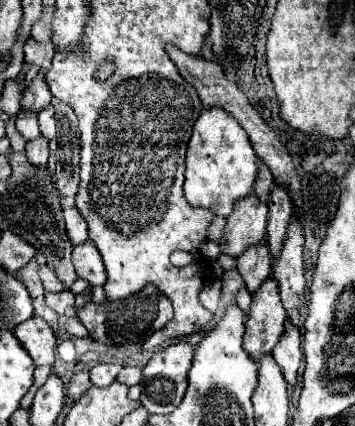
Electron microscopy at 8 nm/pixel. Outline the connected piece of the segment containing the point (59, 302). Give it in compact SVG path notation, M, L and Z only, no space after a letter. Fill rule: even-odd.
M61 291L61 293L45 293L45 305L51 307L55 313L75 317L77 311L73 307L75 295L71 291Z

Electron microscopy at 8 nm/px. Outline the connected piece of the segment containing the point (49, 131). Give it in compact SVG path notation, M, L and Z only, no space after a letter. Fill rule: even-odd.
M47 107L39 113L39 129L41 129L41 135L51 141L55 139L55 119L53 119L53 109Z

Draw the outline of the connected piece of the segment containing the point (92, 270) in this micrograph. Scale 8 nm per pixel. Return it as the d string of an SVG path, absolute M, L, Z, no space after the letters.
M91 241L81 243L73 249L73 265L81 279L89 281L89 285L103 285L107 275L103 271L103 261L99 251L95 251L95 245Z

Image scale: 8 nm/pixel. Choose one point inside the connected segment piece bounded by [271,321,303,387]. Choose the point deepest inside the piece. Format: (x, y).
(287, 353)

